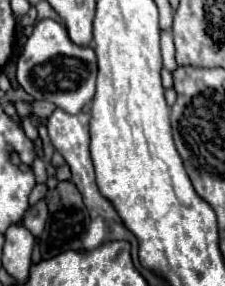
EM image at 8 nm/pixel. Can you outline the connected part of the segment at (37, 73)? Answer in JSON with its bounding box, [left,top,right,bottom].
[16,20,96,114]

